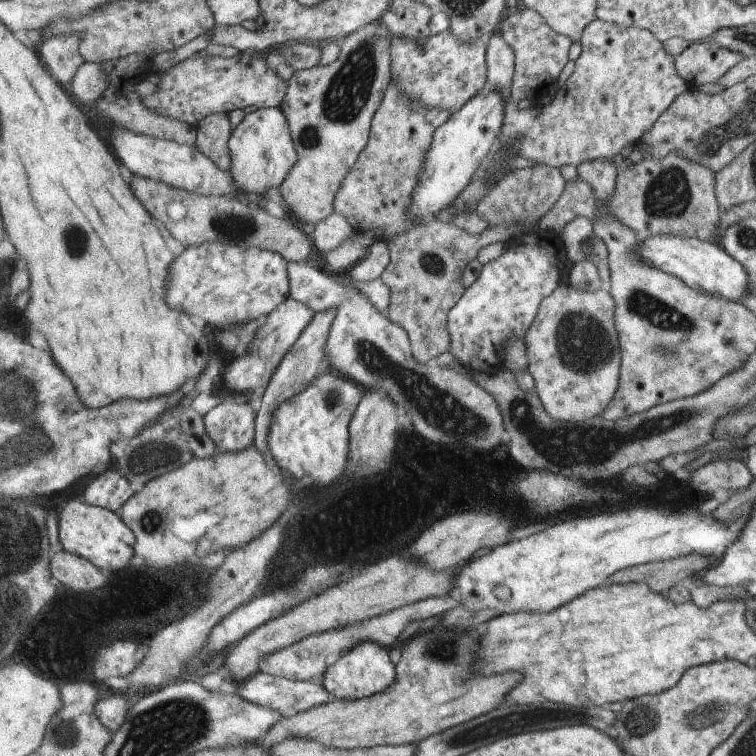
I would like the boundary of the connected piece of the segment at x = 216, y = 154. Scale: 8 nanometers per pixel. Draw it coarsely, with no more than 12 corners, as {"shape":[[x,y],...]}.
{"shape":[[209,114],[197,148],[231,170],[233,128],[229,114]]}

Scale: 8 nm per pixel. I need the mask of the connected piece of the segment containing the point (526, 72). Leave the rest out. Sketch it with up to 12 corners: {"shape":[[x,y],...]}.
{"shape":[[535,10],[509,12],[513,102],[557,90],[573,40]]}

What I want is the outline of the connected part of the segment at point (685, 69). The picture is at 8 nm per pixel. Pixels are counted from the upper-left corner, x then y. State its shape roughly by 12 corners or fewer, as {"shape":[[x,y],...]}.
{"shape":[[705,40],[677,58],[687,86],[717,82],[743,60]]}

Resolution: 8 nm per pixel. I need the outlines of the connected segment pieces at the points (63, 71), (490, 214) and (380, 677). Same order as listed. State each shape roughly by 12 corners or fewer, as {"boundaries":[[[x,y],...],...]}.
{"boundaries":[[[81,36],[53,38],[41,46],[51,76],[73,86],[87,60]],[[561,170],[503,176],[475,212],[487,226],[537,222],[565,190]],[[361,642],[323,674],[339,700],[391,688],[397,664],[387,646]]]}

